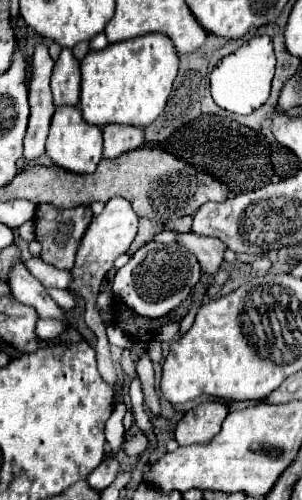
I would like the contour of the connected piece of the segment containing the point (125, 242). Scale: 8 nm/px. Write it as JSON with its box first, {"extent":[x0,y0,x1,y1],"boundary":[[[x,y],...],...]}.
{"extent":[70,197,138,387],"boundary":[[[114,197],[109,200],[103,211],[92,219],[82,245],[79,245],[75,257],[74,267],[71,269],[72,281],[70,281],[70,291],[80,295],[86,301],[86,325],[96,333],[96,359],[98,359],[98,371],[100,375],[116,387],[118,377],[116,377],[116,369],[112,365],[110,359],[110,349],[108,349],[108,337],[106,337],[106,325],[100,317],[100,309],[96,307],[96,295],[98,295],[98,287],[104,279],[104,275],[114,267],[114,259],[122,253],[128,251],[128,247],[132,245],[134,237],[138,231],[138,215],[133,211],[131,204],[123,197]]]}

